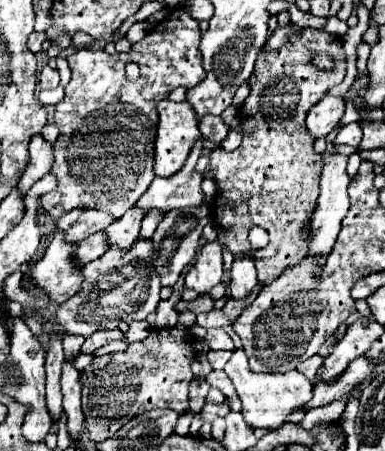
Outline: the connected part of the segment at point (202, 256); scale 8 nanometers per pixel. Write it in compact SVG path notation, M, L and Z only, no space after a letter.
M205 243L199 251L195 263L185 275L185 287L201 293L207 293L211 287L219 285L223 279L223 251L221 245Z

